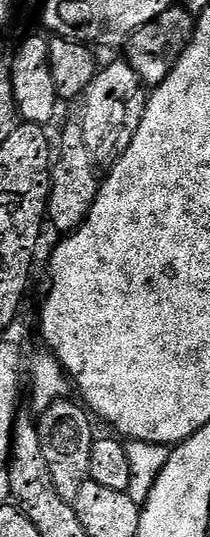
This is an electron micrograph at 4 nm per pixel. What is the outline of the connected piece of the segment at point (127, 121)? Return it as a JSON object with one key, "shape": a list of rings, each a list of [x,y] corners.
{"shape":[[[120,58],[105,68],[103,65],[97,71],[94,82],[82,97],[82,104],[85,104],[84,120],[82,119],[84,137],[97,165],[117,164],[126,154],[126,150],[130,150],[144,112],[148,109],[148,98],[144,81],[128,65],[127,59]]]}

